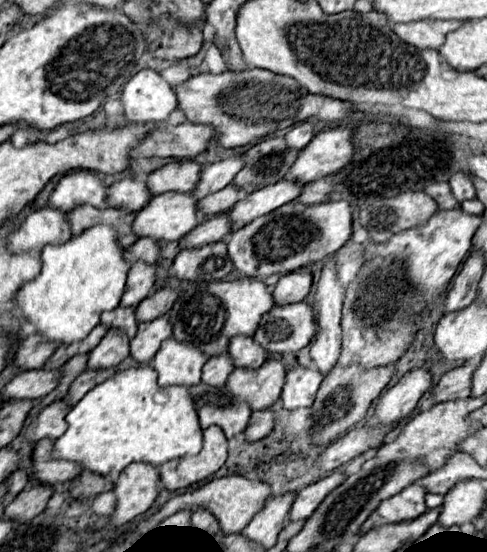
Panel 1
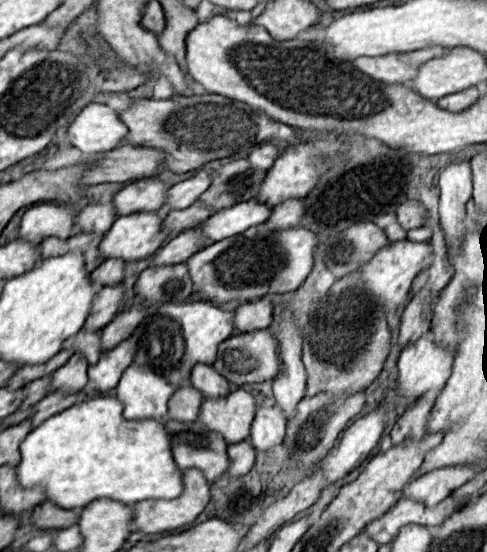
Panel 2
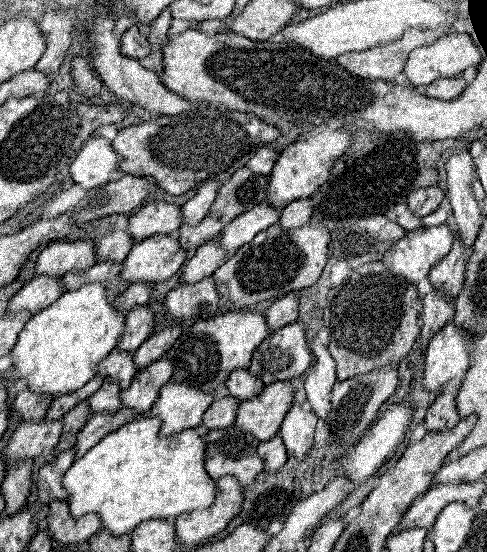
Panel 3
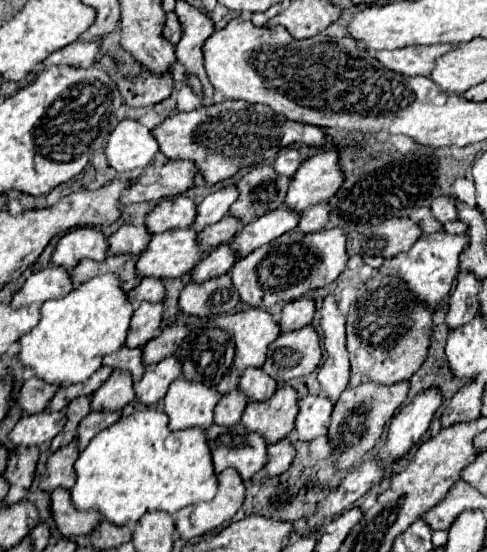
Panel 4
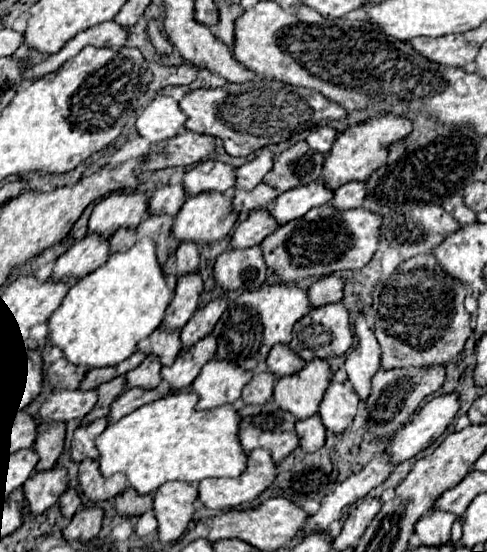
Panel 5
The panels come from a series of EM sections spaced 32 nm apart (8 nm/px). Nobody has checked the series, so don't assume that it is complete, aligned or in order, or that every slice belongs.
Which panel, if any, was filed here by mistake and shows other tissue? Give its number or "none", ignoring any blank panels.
none

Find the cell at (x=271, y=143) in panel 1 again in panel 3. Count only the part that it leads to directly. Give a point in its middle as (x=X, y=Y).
(x=246, y=189)

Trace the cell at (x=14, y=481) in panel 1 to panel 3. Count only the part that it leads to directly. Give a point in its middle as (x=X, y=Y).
(x=41, y=547)

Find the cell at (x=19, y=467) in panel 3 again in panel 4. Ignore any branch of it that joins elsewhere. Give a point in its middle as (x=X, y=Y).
(x=22, y=463)

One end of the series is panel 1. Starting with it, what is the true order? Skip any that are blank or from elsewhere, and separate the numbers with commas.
1, 4, 2, 5, 3

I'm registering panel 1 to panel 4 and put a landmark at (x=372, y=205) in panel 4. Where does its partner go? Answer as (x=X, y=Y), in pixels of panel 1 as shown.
(x=387, y=178)

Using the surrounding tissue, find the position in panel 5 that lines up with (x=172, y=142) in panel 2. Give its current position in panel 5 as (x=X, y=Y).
(x=230, y=127)

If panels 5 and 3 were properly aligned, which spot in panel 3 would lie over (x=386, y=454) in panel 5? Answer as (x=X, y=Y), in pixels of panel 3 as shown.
(x=348, y=469)

